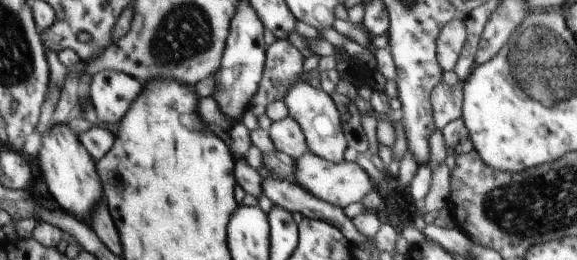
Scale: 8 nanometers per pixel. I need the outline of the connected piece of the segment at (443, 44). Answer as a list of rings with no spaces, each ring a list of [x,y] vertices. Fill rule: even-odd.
[[[462,18],[451,19],[440,31],[437,40],[437,57],[442,71],[450,71],[458,61],[465,42],[465,25]]]

